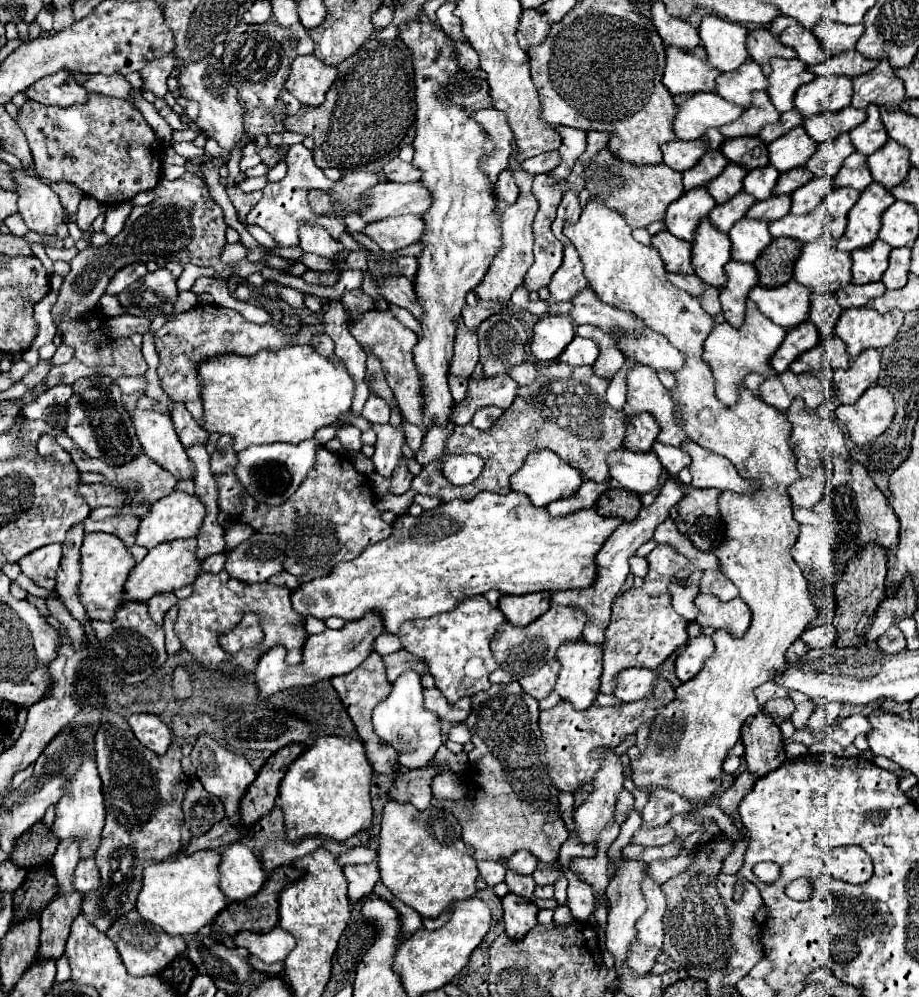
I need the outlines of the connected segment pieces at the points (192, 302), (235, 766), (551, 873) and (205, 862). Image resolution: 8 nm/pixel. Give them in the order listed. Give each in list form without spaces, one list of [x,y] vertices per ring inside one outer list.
[[[182,291],[179,293],[173,313],[171,313],[171,315],[179,315],[179,313],[183,313],[195,307],[195,305],[198,303],[197,297],[188,297],[188,293],[186,292],[187,291]]]
[[[201,735],[191,751],[191,761],[193,761],[193,767],[197,769],[197,777],[199,781],[203,783],[203,787],[221,797],[223,805],[225,805],[225,813],[227,813],[227,819],[237,825],[239,823],[239,803],[243,799],[243,795],[247,793],[247,787],[253,783],[253,779],[257,777],[257,773],[251,769],[251,765],[241,757],[241,755],[235,755],[235,753],[229,753],[227,749],[223,749],[221,745],[217,745],[209,735]]]
[[[539,863],[531,877],[535,879],[535,883],[537,883],[537,885],[549,885],[549,883],[555,883],[555,881],[557,881],[559,871],[557,871],[557,867],[553,867],[553,865]]]
[[[205,849],[195,851],[191,855],[179,853],[165,861],[145,861],[143,865],[143,887],[137,895],[135,909],[149,919],[163,927],[169,935],[193,935],[211,919],[215,919],[227,905],[227,897],[217,885],[219,879],[219,851]]]

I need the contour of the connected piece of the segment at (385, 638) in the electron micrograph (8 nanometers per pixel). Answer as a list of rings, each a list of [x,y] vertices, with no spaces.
[[[387,633],[379,635],[373,646],[373,650],[381,655],[385,655],[387,651],[399,651],[399,649],[401,649],[401,641],[397,641],[395,635],[387,635]]]

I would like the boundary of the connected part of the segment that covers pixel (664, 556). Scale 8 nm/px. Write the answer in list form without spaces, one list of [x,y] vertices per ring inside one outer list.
[[[657,545],[649,557],[649,573],[643,579],[639,589],[631,589],[621,593],[613,603],[611,623],[605,631],[605,655],[603,655],[603,675],[601,675],[601,693],[613,693],[613,679],[619,671],[627,667],[641,667],[641,669],[657,669],[675,649],[689,641],[687,635],[687,621],[671,609],[671,595],[669,595],[669,581],[673,581],[675,573],[685,567],[689,561],[679,555],[669,545]]]

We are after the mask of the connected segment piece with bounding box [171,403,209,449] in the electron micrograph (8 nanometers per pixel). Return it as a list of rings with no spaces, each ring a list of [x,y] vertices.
[[[173,403],[171,421],[173,421],[173,429],[179,435],[179,441],[187,449],[193,445],[205,445],[207,443],[209,433],[191,417],[191,413],[185,409],[183,403]]]

